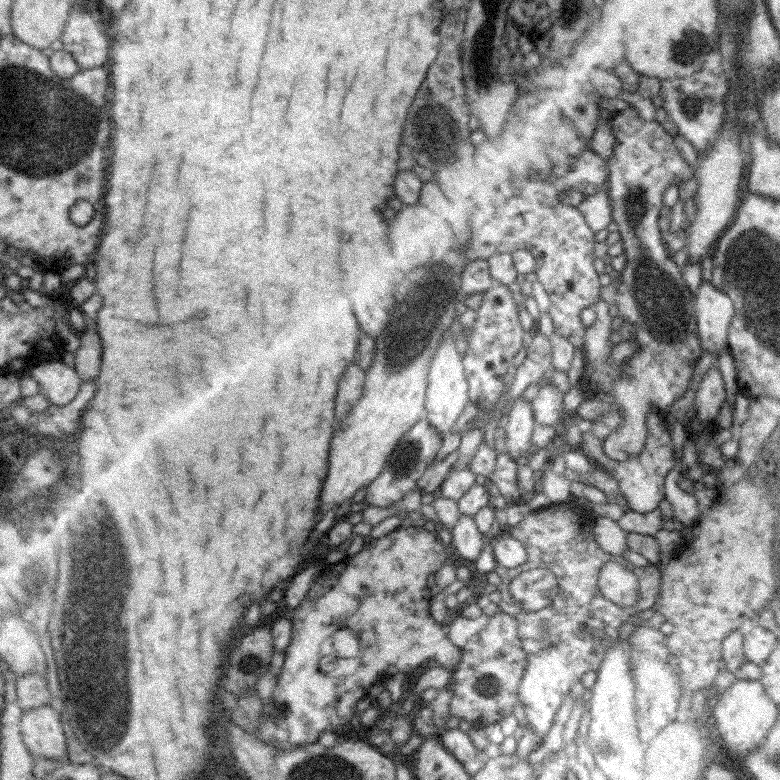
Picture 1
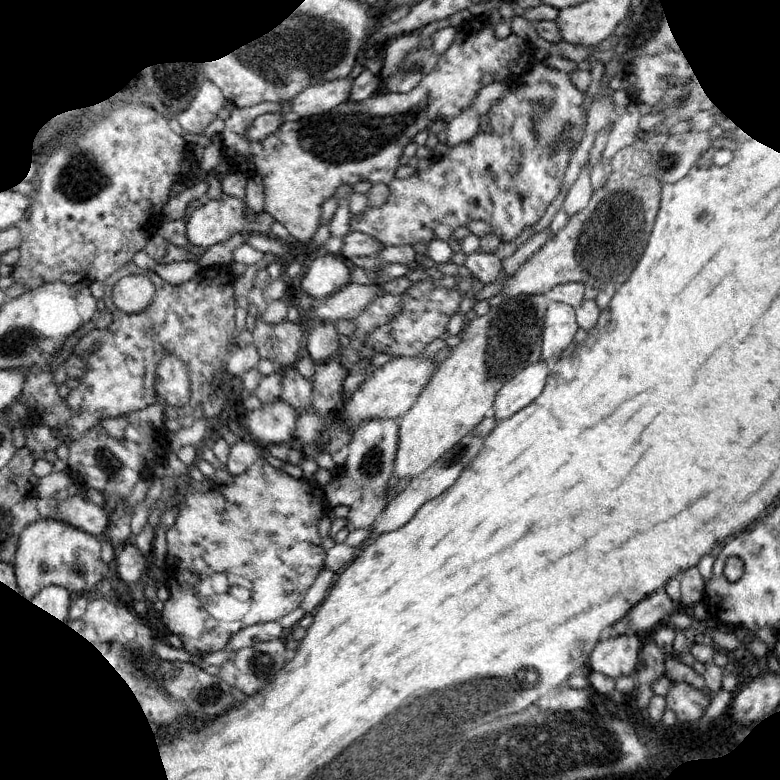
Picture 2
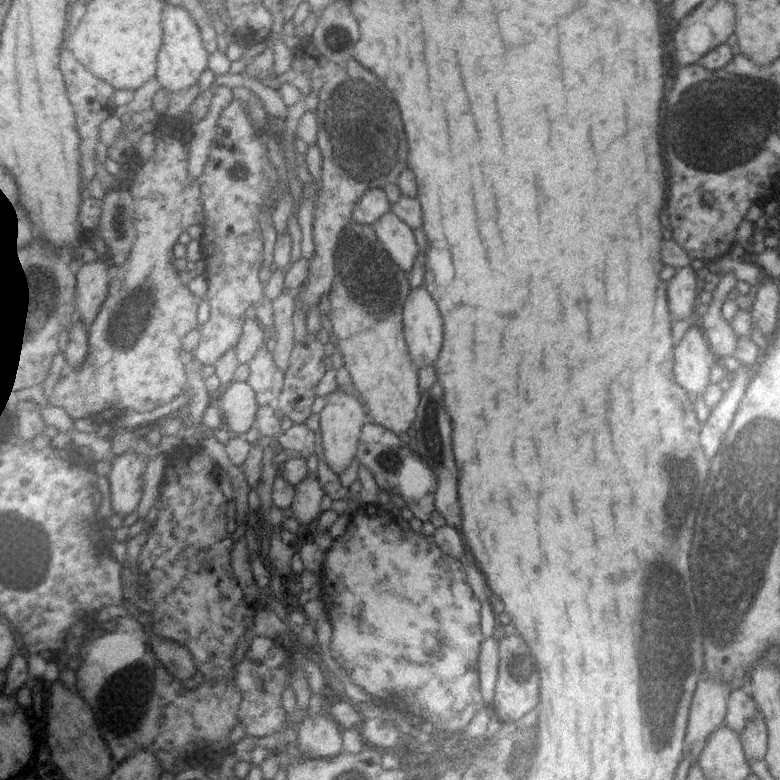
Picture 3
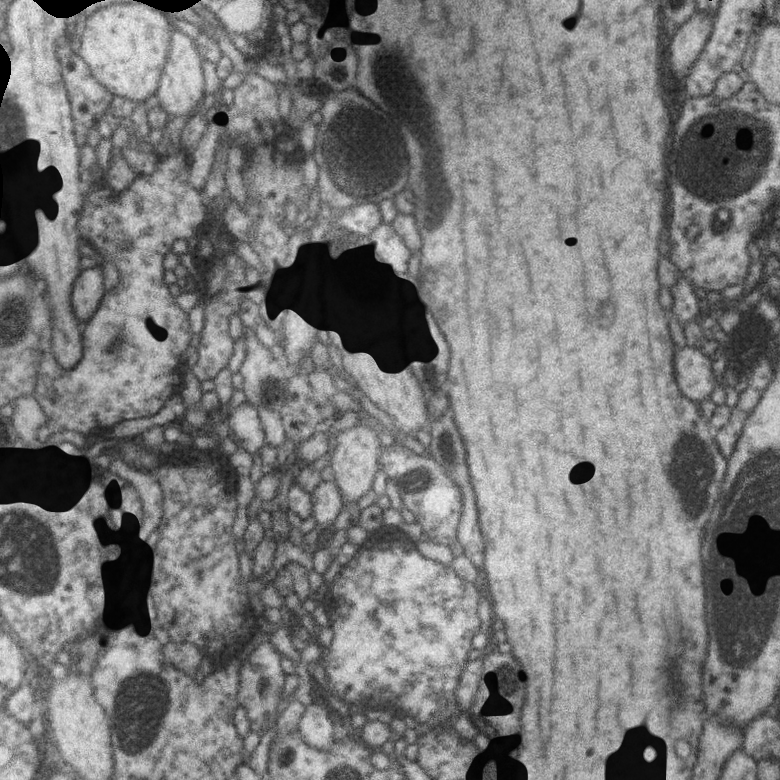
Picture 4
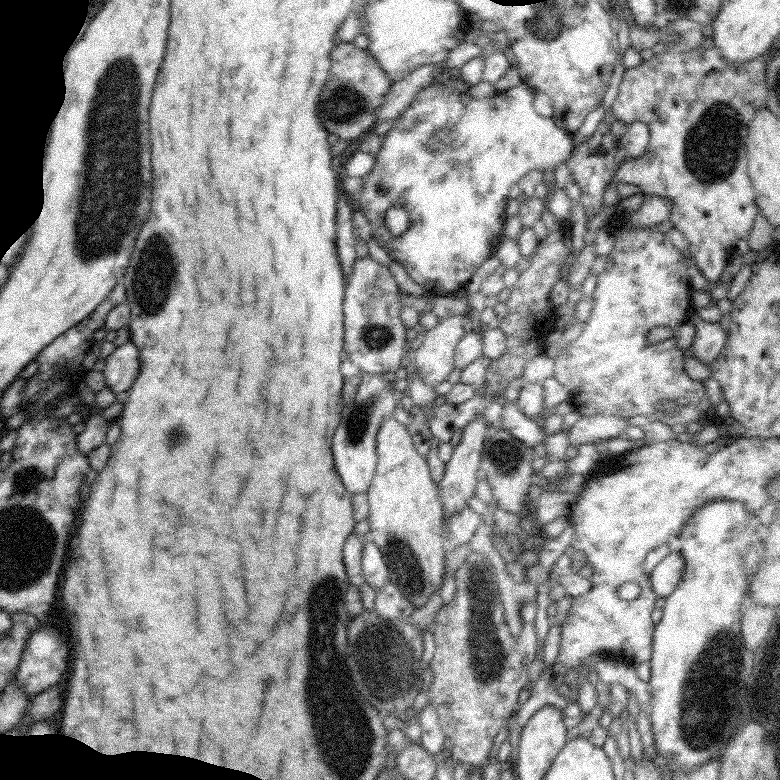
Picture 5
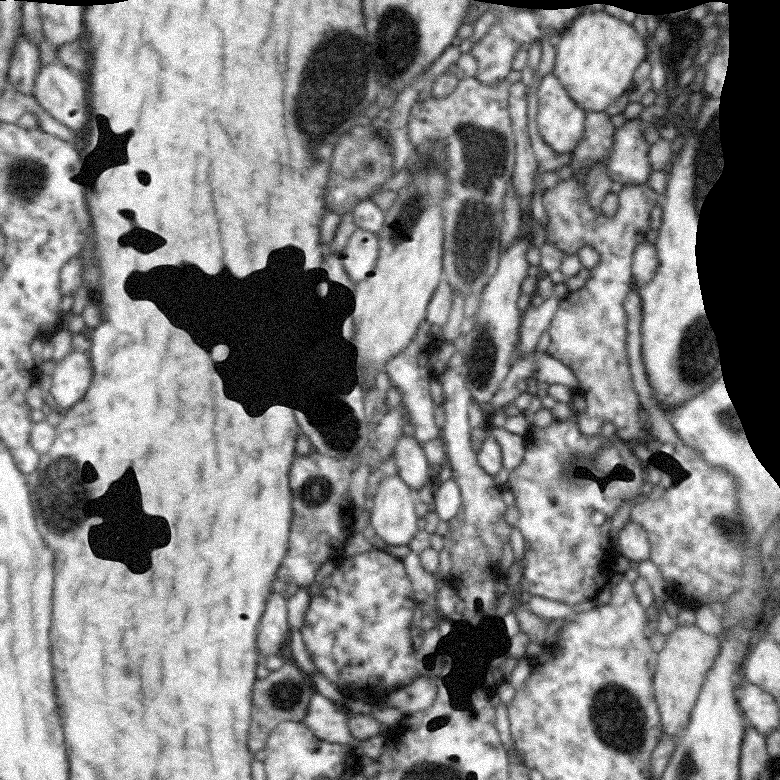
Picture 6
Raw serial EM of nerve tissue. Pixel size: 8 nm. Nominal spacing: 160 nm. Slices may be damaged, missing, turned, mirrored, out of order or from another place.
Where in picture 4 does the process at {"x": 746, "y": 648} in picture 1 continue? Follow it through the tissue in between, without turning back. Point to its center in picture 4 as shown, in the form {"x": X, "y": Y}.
{"x": 3, "y": 660}

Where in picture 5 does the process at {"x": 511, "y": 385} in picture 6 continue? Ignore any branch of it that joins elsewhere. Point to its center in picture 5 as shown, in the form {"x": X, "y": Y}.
{"x": 527, "y": 429}

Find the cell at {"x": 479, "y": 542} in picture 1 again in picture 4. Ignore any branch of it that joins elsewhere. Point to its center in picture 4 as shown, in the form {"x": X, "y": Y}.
{"x": 327, "y": 501}

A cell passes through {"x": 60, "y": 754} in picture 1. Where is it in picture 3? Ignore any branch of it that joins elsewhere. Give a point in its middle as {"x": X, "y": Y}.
{"x": 724, "y": 762}

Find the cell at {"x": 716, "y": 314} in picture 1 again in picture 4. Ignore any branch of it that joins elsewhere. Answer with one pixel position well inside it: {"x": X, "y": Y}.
{"x": 87, "y": 294}

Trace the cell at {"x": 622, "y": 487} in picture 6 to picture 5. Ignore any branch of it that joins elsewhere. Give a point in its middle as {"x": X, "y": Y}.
{"x": 642, "y": 286}

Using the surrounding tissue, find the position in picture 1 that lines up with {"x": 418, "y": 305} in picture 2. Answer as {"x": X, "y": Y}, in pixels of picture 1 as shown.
{"x": 502, "y": 349}

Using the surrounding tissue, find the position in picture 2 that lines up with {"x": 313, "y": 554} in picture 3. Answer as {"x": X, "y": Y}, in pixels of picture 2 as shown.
{"x": 249, "y": 450}

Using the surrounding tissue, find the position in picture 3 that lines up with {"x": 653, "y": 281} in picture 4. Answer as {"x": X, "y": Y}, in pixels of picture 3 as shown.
{"x": 646, "y": 254}

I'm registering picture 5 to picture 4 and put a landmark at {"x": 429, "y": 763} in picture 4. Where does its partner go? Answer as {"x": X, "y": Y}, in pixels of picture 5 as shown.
{"x": 451, "y": 21}

